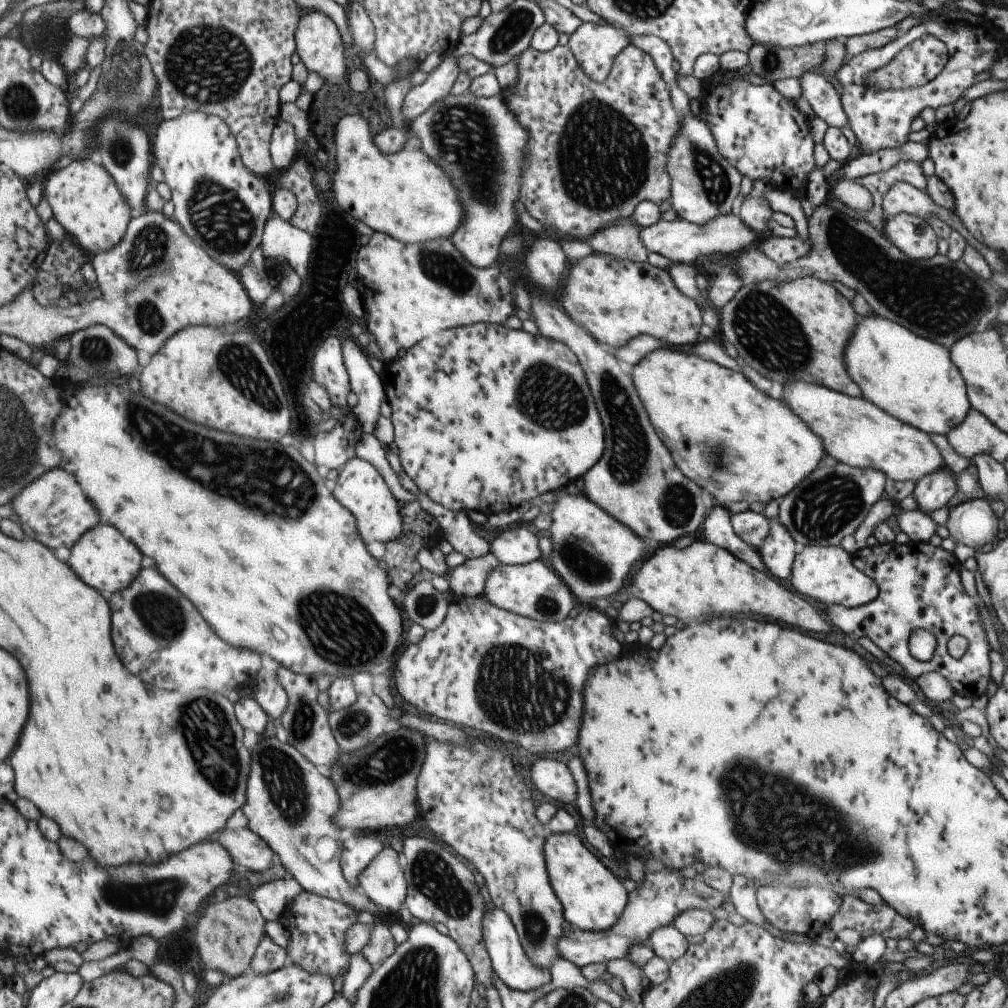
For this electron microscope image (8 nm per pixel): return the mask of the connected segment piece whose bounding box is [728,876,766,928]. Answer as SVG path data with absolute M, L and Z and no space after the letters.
M733 876L732 886L728 893L736 913L746 921L764 928L766 919L758 910L755 899L756 886L745 876Z

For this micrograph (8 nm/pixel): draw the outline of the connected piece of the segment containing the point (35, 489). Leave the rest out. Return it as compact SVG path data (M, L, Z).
M51 470L45 476L23 488L13 500L13 512L18 516L20 525L29 538L35 538L49 548L73 548L91 529L99 526L99 510L87 500L79 480L67 470Z

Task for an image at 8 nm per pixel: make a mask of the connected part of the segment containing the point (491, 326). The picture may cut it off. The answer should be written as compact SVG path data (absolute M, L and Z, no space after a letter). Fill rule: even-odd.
M495 323L450 327L415 343L406 350L403 358L396 357L389 361L383 366L378 377L384 390L384 399L391 408L389 420L392 423L402 471L413 480L419 492L447 510L467 514L477 511L487 517L489 514L516 508L523 500L533 501L533 498L537 498L541 492L559 490L574 483L578 478L582 478L603 454L603 426L597 416L589 386L577 364L576 356L565 344L543 335L531 335L522 329L511 329Z

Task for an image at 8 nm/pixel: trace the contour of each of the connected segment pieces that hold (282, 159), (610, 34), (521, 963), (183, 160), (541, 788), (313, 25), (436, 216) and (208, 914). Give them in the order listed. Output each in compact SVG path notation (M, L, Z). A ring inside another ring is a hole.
M279 121L270 136L270 159L275 174L286 169L295 158L295 140L291 123Z
M582 23L575 32L568 36L567 45L582 71L596 83L602 83L610 73L612 60L619 51L630 43L631 36L610 24Z
M491 904L485 908L482 916L482 939L490 960L491 968L505 983L505 986L508 986L510 989L515 989L516 991L525 992L549 982L550 976L548 970L543 971L542 969L537 969L527 960L516 930L507 914Z
M203 111L189 112L178 119L160 123L153 145L154 163L162 170L164 182L172 193L174 217L191 240L203 247L216 261L233 272L239 271L249 262L255 247L260 246L263 222L272 206L269 206L268 184L243 164L237 137L231 132L230 126L220 116Z
M537 758L529 768L529 778L537 792L555 802L567 804L575 799L575 782L565 763Z
M305 11L299 18L298 29L295 32L295 45L297 45L297 56L308 71L316 72L324 81L334 85L342 80L347 82L347 75L344 75L345 78L343 78L345 70L344 46L342 46L341 36L331 18L319 11Z
M349 114L349 116L343 116L336 122L335 130L335 154L334 154L334 169L330 174L329 188L333 200L342 208L349 216L355 218L366 224L375 232L382 232L387 236L395 238L402 243L425 243L426 240L447 238L454 231L455 227L458 227L461 222L461 206L457 204L457 198L455 198L455 190L453 186L449 184L450 180L447 180L447 175L432 161L421 149L411 146L403 146L400 151L393 154L383 154L376 149L375 143L372 141L371 134L367 123L361 116L357 114Z
M242 895L216 900L207 904L203 914L198 917L195 937L204 967L217 969L228 978L248 972L251 957L259 939L264 935L263 925L266 922L255 903Z

